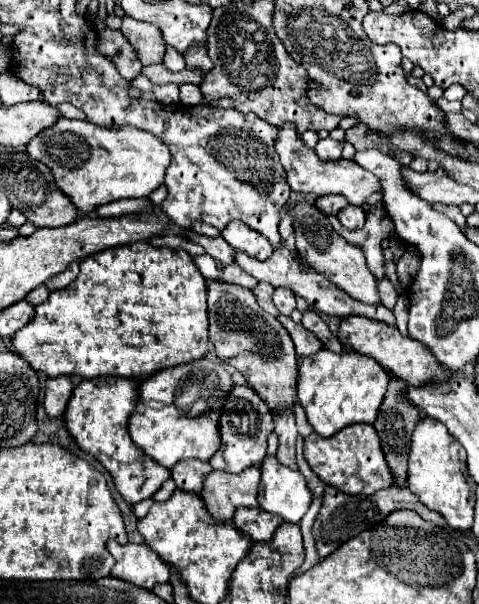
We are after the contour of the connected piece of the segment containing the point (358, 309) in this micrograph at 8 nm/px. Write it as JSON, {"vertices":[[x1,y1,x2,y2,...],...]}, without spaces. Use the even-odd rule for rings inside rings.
{"vertices":[[282,212,280,224,278,224,278,232,280,232,282,244,276,246,274,254,268,260,264,260,264,262,248,262,248,256,244,252,234,252,234,262,242,270,246,270,250,276,254,276,258,280,270,282,276,288,278,286,290,288,296,296,302,296,316,312,322,312,322,314,328,314,328,316,338,316,338,318,346,318,346,316,354,316,356,314,356,316,366,316,366,318,372,318,372,320,378,320,378,322,396,326,396,318,394,318,392,310,384,308,382,304,370,306,370,304,364,304,364,302,354,300,352,296,348,296,346,292,342,292,340,288,336,288,326,276,318,274,314,268,310,268,310,264,302,256,298,256,296,246,294,246,294,228,292,228,292,220,290,220,290,214,288,212]]}

